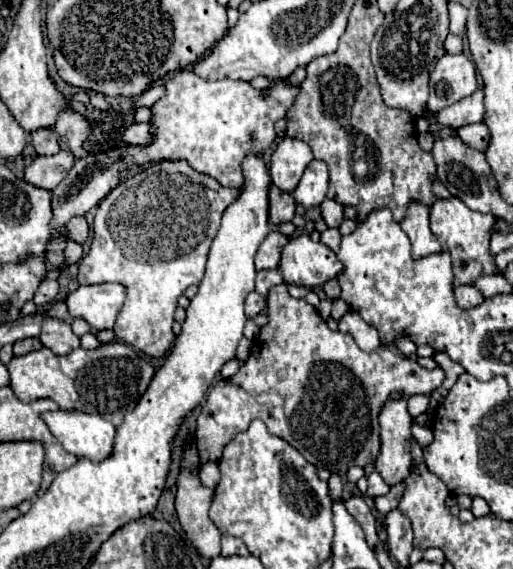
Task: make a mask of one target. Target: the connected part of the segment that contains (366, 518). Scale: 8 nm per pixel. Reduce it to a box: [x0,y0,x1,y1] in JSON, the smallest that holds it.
[344,496,382,548]

